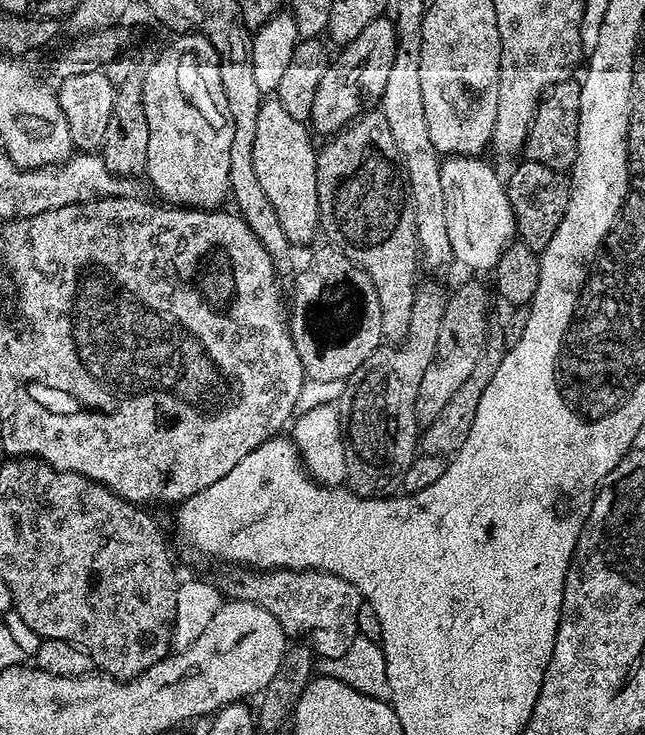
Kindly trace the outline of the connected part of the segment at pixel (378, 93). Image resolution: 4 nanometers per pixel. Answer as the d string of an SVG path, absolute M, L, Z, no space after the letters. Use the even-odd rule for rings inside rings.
M385 18L370 22L353 41L343 45L341 52L344 53L329 63L326 74L322 74L322 82L318 85L318 94L314 94L311 127L316 127L322 137L328 138L356 116L379 105L389 80L390 69L393 68L395 50L395 26Z

